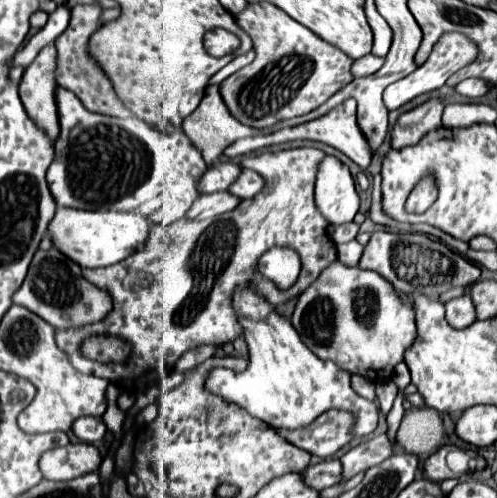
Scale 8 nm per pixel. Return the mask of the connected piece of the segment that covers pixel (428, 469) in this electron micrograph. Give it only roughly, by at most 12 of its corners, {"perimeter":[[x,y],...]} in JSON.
{"perimeter":[[443,446],[425,460],[425,474],[433,482],[459,478],[447,466],[453,446]]}

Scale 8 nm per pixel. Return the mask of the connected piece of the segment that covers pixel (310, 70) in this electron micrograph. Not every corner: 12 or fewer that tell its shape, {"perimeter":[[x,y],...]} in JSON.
{"perimeter":[[273,4],[235,22],[249,66],[219,86],[263,130],[353,82],[353,58]]}

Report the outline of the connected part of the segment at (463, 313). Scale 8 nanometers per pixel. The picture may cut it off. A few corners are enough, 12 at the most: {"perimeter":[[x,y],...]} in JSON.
{"perimeter":[[469,296],[445,304],[447,322],[467,328],[477,320]]}

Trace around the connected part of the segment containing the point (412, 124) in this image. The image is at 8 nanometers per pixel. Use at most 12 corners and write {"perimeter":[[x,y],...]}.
{"perimeter":[[441,100],[401,114],[391,146],[401,150],[437,130]]}

